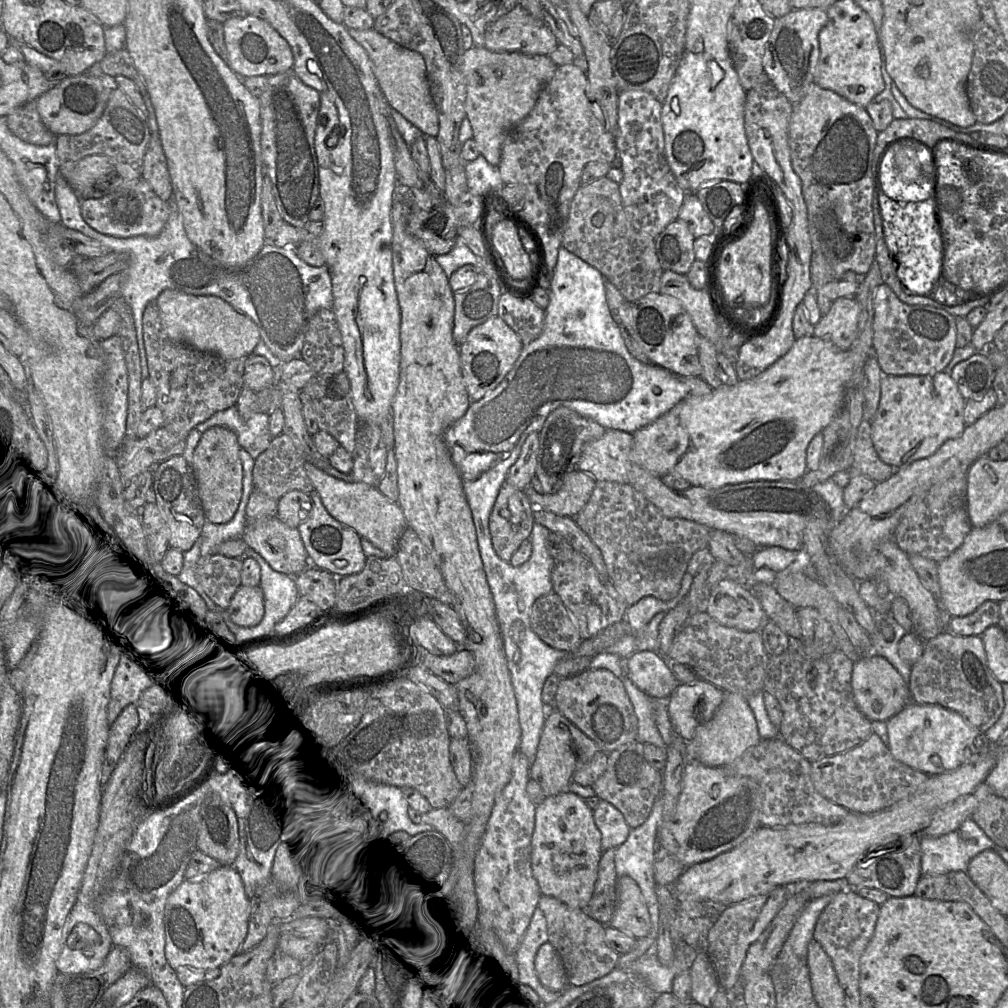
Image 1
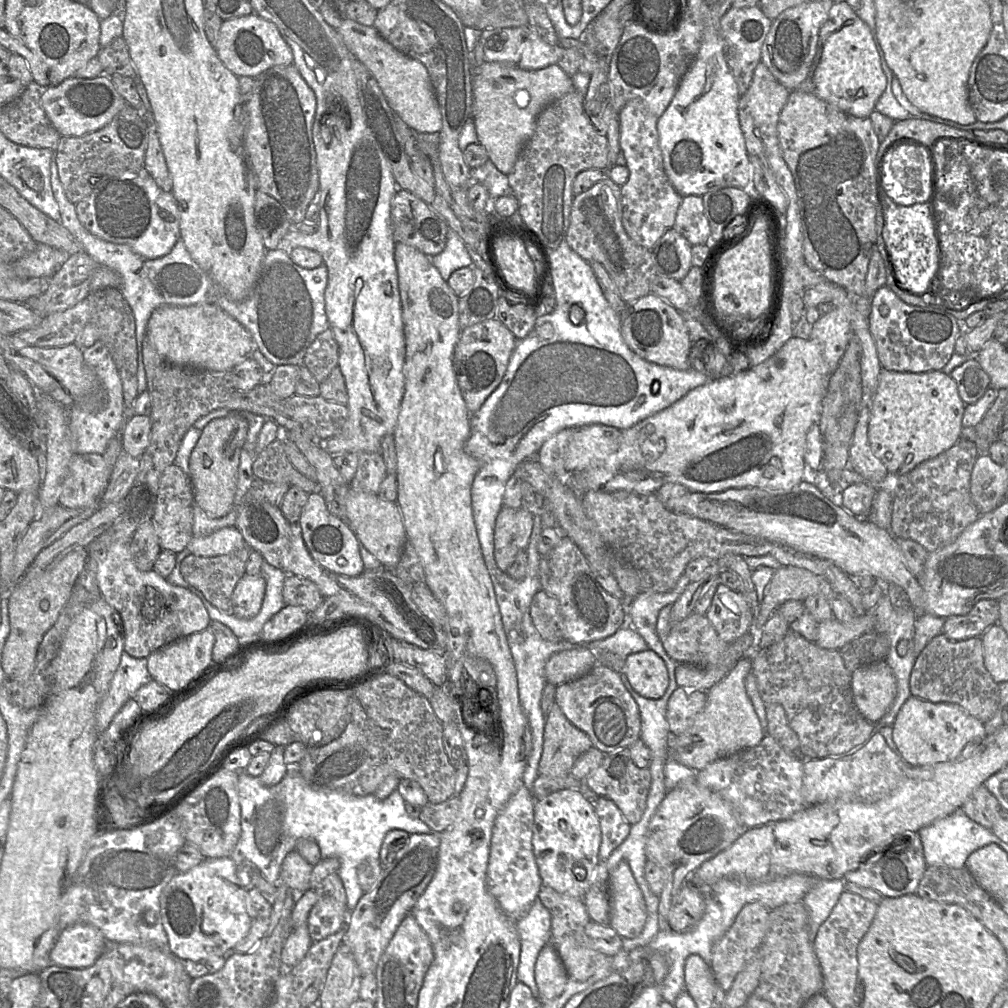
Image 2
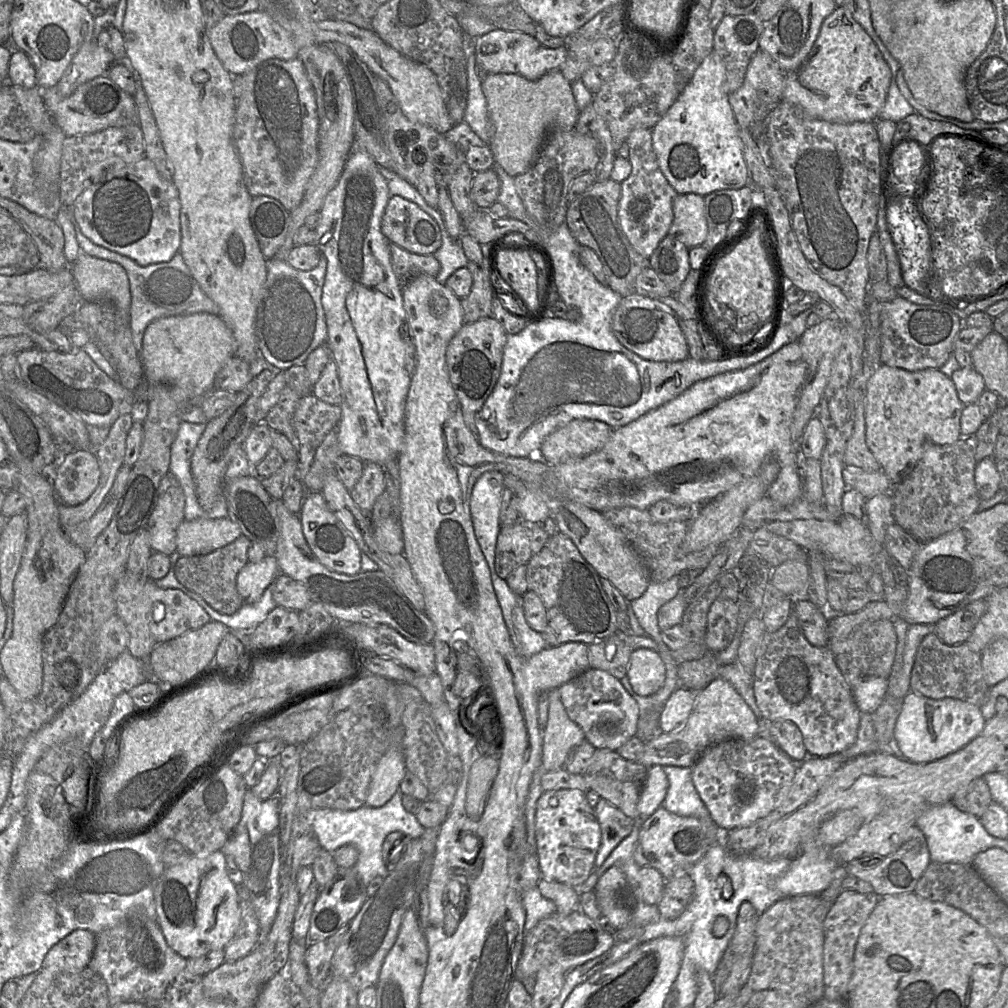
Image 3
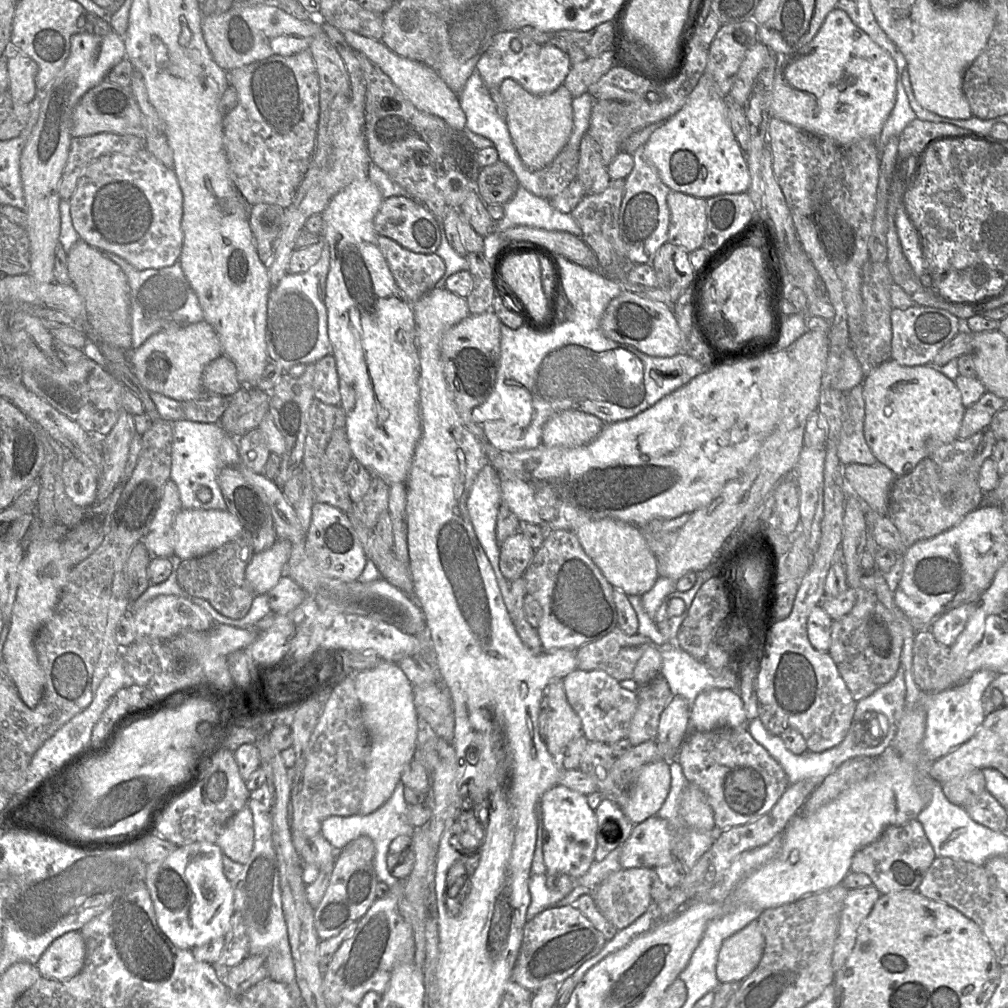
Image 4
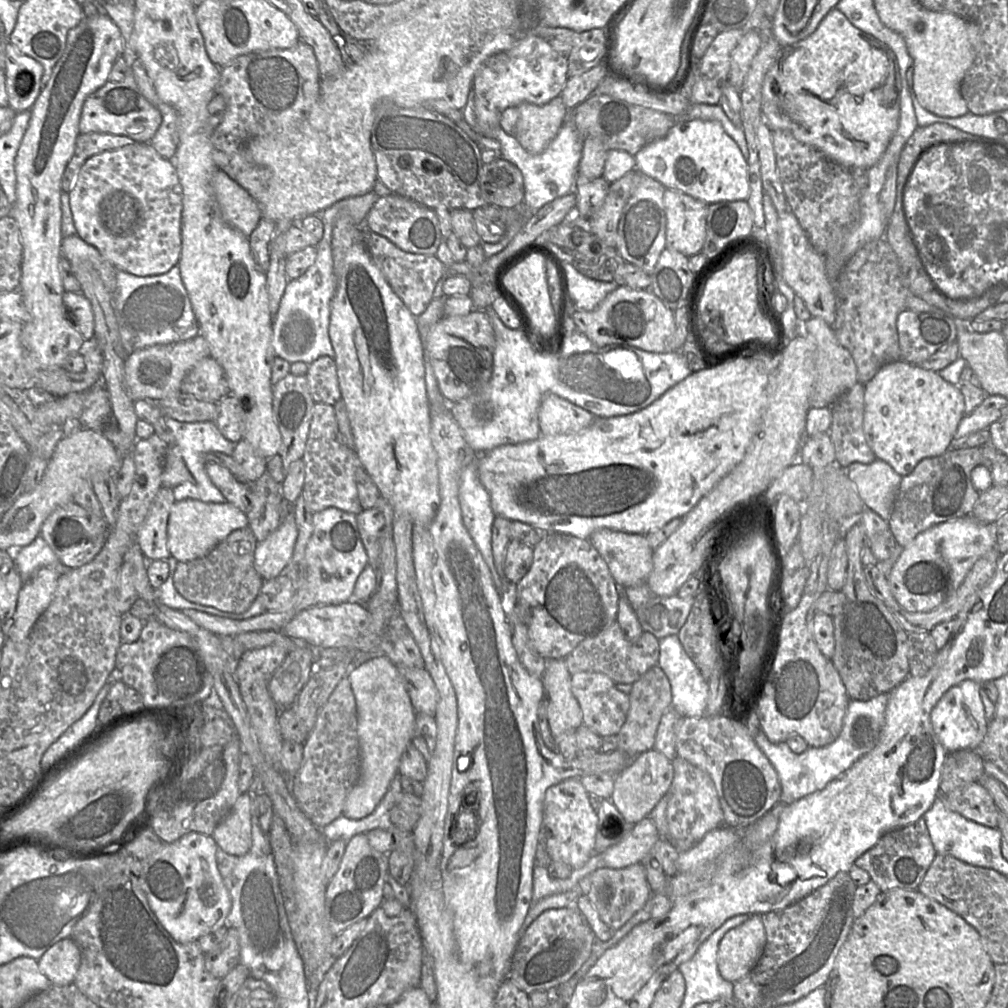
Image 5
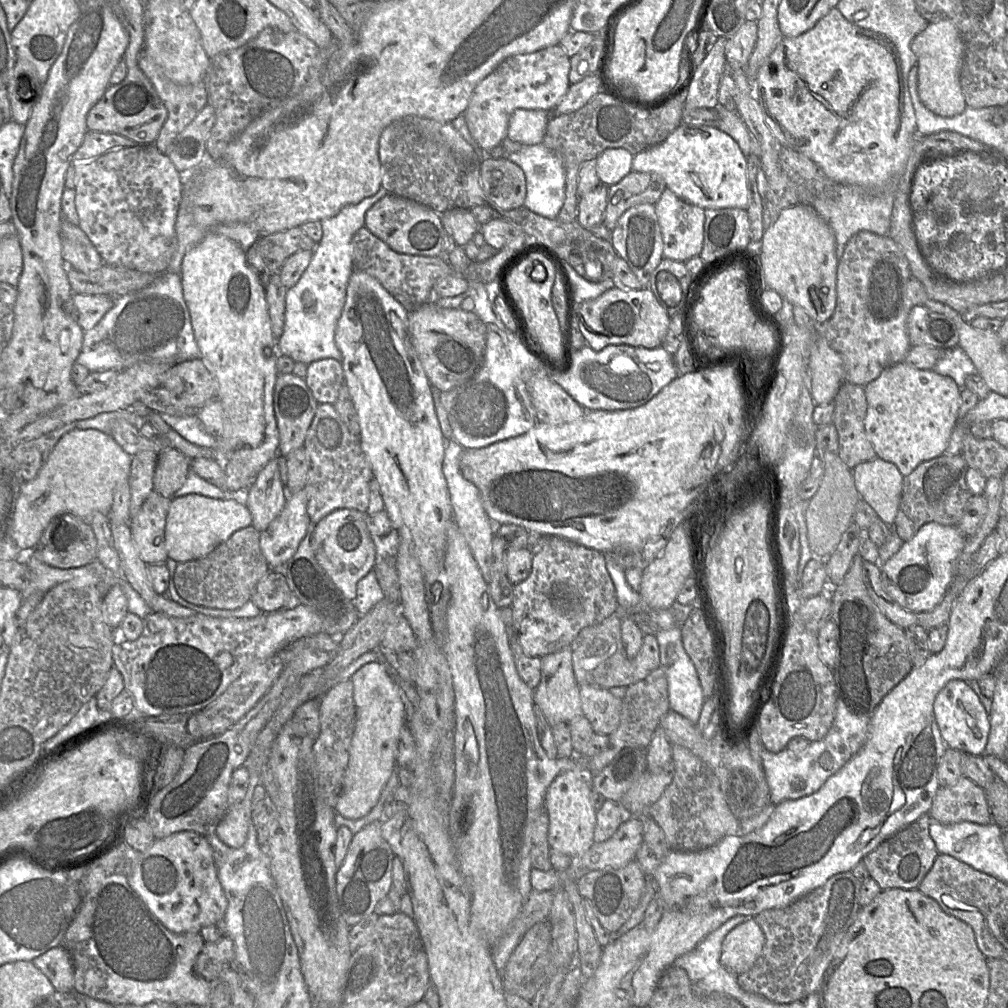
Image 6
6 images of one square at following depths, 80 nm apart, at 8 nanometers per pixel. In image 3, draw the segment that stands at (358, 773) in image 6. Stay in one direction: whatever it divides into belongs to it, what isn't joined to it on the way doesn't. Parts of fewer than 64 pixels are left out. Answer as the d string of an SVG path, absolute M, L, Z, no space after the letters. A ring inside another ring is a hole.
M399 725L391 730L391 745L378 761L373 772L365 805L381 807L385 805L399 789L407 772L402 751L404 728Z

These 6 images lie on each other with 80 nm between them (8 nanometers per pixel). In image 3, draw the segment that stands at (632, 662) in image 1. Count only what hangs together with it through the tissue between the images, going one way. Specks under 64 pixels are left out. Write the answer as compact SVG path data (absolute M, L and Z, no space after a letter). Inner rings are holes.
M640 648L632 652L626 675L636 694L651 696L663 686L666 668L658 652Z

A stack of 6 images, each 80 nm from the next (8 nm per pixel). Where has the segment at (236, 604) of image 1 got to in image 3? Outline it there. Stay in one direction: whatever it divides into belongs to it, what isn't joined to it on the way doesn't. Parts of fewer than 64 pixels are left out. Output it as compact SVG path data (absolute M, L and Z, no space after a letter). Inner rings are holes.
M265 556L258 563L247 563L240 571L236 587L244 604L254 604L280 574L276 556Z

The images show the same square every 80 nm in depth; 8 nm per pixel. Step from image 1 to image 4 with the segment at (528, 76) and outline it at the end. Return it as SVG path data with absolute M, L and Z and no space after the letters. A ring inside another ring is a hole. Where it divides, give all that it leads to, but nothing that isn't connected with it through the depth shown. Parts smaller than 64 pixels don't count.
M511 78L499 87L504 100L507 124L512 142L525 167L538 171L549 166L568 142L573 130L573 97L564 84L545 95L534 95Z

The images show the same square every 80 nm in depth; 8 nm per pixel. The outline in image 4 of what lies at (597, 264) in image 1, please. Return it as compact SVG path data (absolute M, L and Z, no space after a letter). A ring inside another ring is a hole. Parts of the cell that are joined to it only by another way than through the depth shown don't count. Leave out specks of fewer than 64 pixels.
M625 179L610 180L605 191L600 194L585 195L570 213L582 231L581 239L594 252L601 266L604 277L612 281L624 280L635 264L630 260L625 244L620 235L619 212L625 191Z

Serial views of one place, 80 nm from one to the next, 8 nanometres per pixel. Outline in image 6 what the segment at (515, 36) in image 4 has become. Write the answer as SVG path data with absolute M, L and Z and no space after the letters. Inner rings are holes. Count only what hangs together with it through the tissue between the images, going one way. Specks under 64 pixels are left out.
M559 44L503 60L477 84L463 113L470 134L481 149L489 152L507 137L509 118L515 110L552 112L568 91L569 71L570 58Z

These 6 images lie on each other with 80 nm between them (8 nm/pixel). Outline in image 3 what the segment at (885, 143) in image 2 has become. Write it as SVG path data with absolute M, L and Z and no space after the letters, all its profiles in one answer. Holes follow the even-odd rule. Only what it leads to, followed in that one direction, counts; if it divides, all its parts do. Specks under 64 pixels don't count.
M914 113L896 123L891 148L895 149L903 141L914 141L920 148L925 148L940 136L977 137L977 135L980 133L950 123L929 120Z

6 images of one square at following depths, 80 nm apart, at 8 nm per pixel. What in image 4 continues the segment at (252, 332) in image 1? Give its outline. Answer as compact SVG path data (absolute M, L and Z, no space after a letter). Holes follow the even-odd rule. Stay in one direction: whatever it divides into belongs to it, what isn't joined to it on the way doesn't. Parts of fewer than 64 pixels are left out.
M206 321L161 330L151 335L129 354L129 363L141 386L179 402L199 398L203 393L202 372L206 365L222 355L214 328Z

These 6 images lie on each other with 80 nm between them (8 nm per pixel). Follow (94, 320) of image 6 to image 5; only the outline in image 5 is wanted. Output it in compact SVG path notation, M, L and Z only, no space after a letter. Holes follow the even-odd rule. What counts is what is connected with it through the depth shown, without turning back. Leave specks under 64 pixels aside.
M65 291L62 297L67 317L85 340L94 332L94 315L89 300L80 292Z

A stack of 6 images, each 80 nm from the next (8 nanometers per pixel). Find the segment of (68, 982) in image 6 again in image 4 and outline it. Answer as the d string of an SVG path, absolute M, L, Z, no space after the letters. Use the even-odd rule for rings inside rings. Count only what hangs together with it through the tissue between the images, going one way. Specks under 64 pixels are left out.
M70 931L54 940L36 964L42 977L66 981L84 966L86 947L80 931Z

